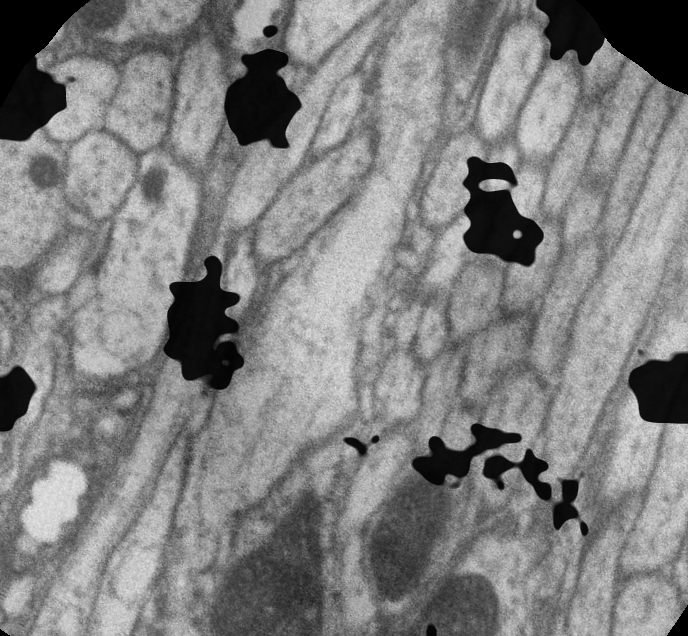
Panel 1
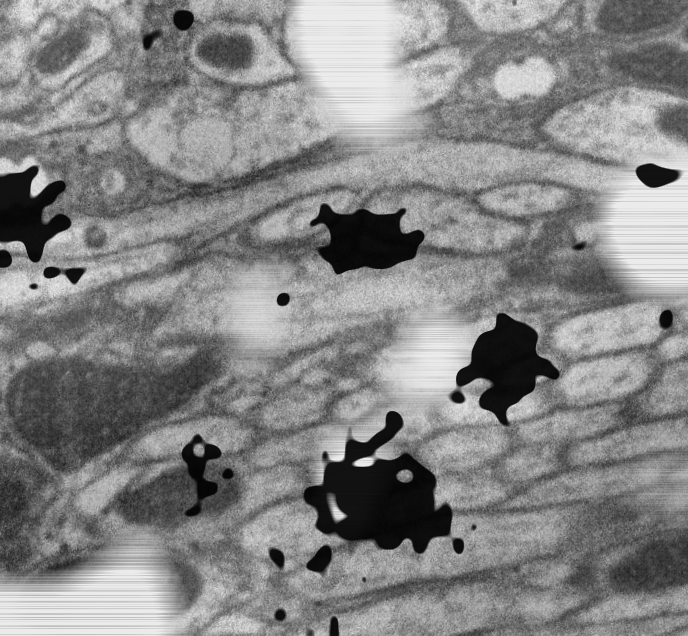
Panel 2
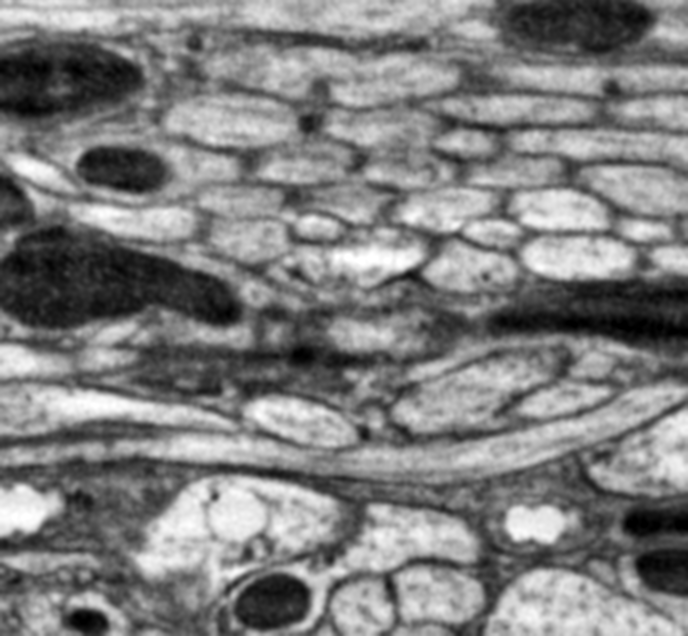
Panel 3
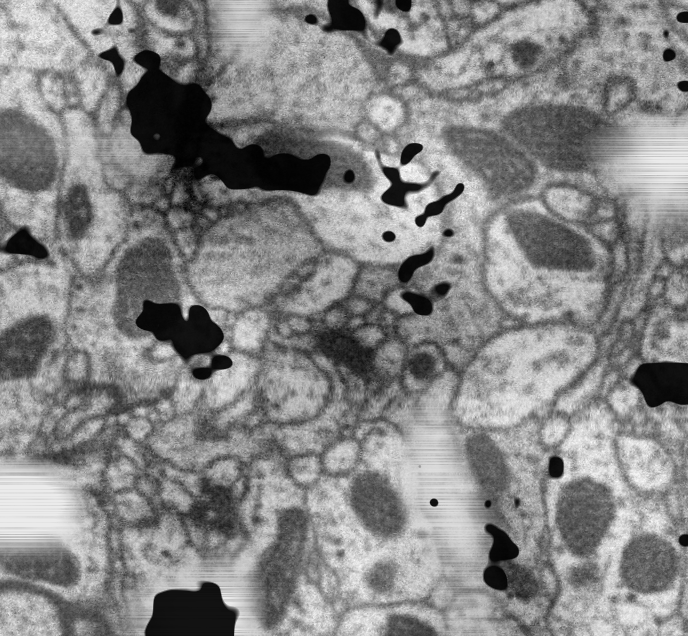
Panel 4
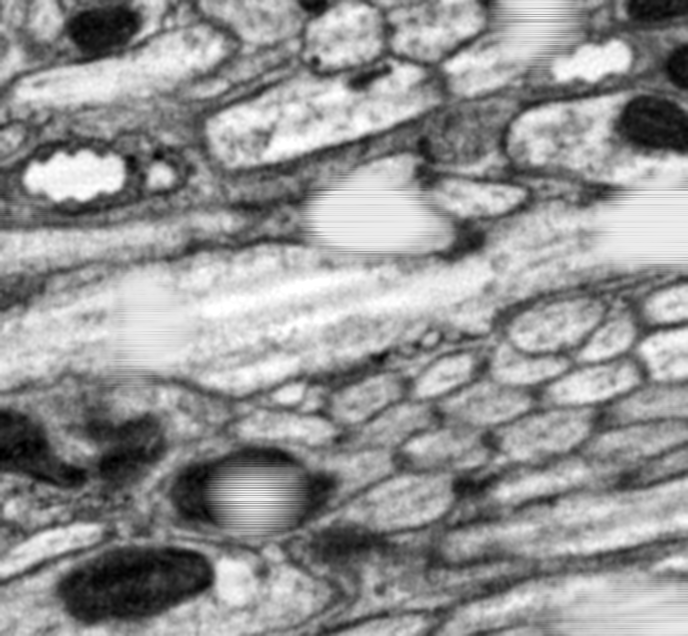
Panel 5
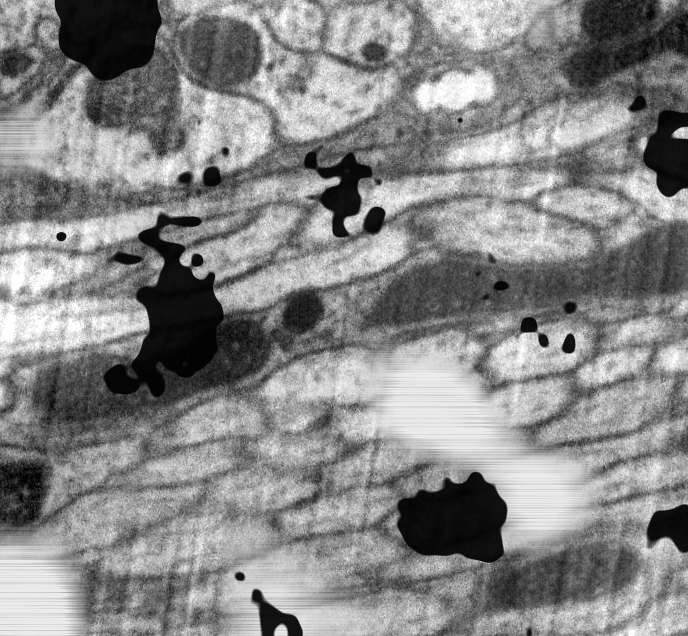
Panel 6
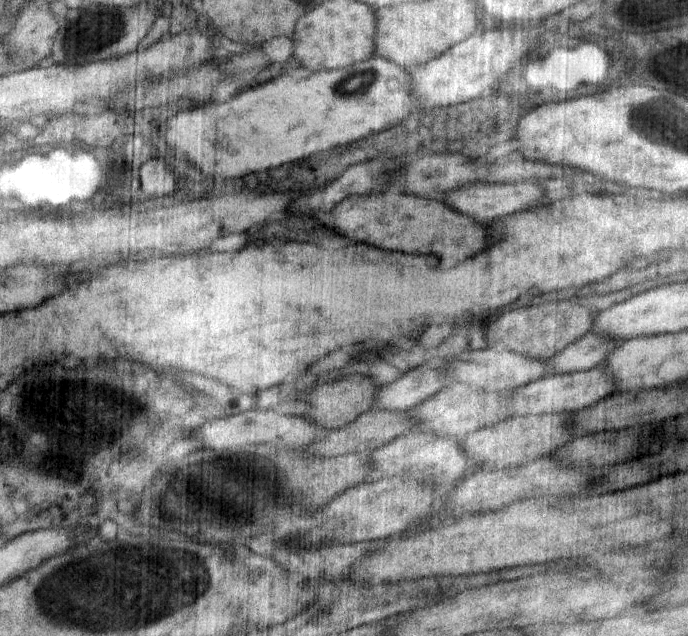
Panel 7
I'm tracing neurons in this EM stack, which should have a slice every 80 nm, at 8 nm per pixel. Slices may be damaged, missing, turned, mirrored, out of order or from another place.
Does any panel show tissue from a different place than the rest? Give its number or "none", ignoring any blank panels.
4

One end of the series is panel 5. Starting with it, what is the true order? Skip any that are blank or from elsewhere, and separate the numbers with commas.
5, 7, 1, 2, 3, 6

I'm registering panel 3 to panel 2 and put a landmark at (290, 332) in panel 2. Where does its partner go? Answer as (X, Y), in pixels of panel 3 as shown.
(287, 313)

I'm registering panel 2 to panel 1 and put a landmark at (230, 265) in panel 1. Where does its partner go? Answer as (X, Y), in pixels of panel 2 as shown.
(324, 194)

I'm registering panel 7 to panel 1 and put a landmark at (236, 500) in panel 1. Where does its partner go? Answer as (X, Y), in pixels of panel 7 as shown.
(133, 331)

